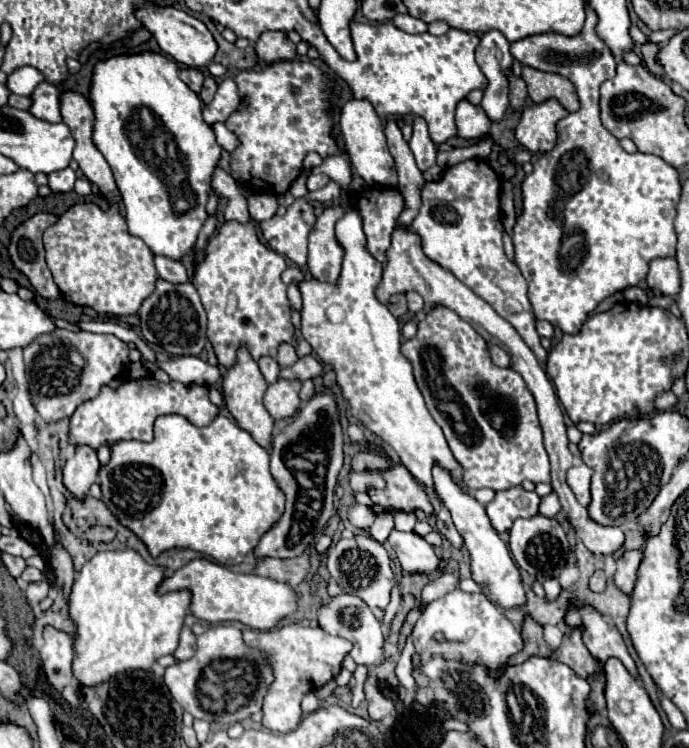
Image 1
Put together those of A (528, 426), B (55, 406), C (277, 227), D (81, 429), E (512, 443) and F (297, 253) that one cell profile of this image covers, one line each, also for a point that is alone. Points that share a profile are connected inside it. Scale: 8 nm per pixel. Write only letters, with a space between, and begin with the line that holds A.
A E
B
C F
D

